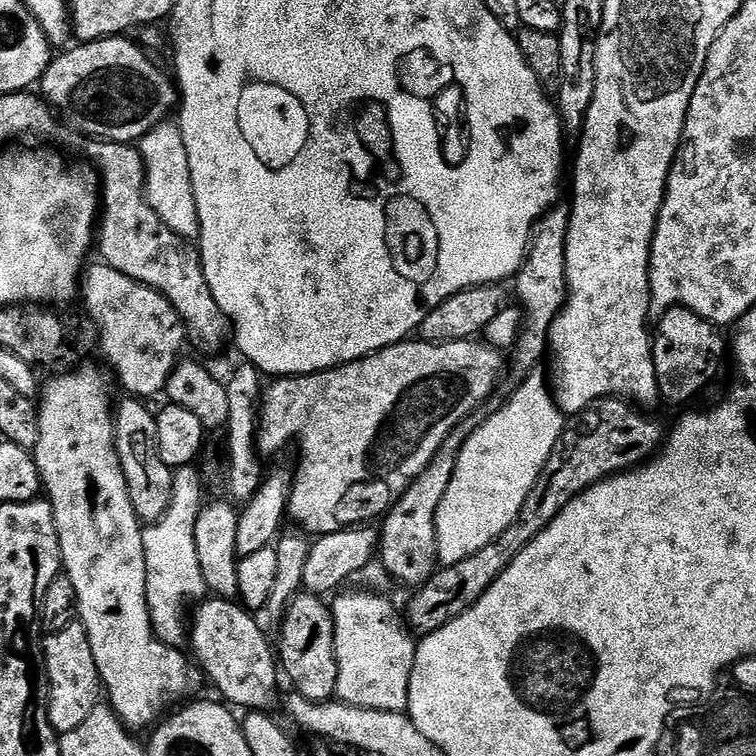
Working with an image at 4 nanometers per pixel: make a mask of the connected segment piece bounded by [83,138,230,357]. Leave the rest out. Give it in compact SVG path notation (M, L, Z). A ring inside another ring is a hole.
M88 138L83 141L88 156L94 163L100 164L104 171L104 184L102 192L102 231L98 236L98 252L102 255L103 263L114 270L126 274L126 278L134 278L154 290L158 290L178 310L184 323L186 340L201 352L199 355L216 356L224 348L224 343L230 340L230 325L222 314L218 302L214 302L214 294L210 290L210 282L206 282L204 267L200 261L200 249L195 243L183 240L148 204L145 195L145 168L144 160L139 151L131 144L113 144L107 140Z

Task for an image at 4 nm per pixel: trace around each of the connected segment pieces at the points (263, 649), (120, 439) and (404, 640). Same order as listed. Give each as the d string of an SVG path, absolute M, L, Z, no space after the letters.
M219 598L197 603L190 616L190 644L191 640L191 655L196 655L201 670L229 705L243 710L272 710L275 704L277 707L278 656L273 641L262 634L255 615L243 604Z
M124 398L124 401L117 403L114 408L114 431L116 433L116 453L120 459L120 465L126 478L126 486L130 490L130 502L136 511L136 517L145 525L155 524L163 518L170 506L174 482L174 472L162 462L162 454L158 454L158 426L153 409L148 409L147 403L136 398Z
M348 592L345 596L337 595L336 601L331 601L332 621L334 622L334 642L336 643L336 661L340 677L338 678L338 696L345 704L362 706L364 709L386 710L387 712L404 712L408 707L410 674L416 657L417 641L413 633L406 627L405 621L396 613L396 608L384 596L375 596L372 592Z

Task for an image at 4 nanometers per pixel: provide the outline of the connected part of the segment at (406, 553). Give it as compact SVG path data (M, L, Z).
M481 406L476 411L471 412L466 419L458 422L458 426L446 438L446 442L442 442L442 446L438 450L438 454L434 454L434 458L430 462L430 466L426 470L422 470L422 474L418 474L418 478L414 478L414 482L402 494L402 498L397 504L392 505L383 517L382 533L379 535L378 560L384 563L384 568L397 580L400 584L409 584L409 589L415 590L422 584L427 584L432 573L438 568L438 521L436 515L440 509L442 498L446 494L446 486L450 486L450 478L456 473L456 459L462 450L462 446L470 438L470 434L474 434L474 430L478 430L490 415L487 407Z

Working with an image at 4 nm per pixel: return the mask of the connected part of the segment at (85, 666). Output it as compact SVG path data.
M73 622L62 630L45 635L42 640L44 646L44 664L48 668L48 717L52 723L52 729L58 734L78 730L86 718L98 707L99 696L102 696L102 685L98 666L94 662L94 650L90 650L90 638L86 634L84 625Z

